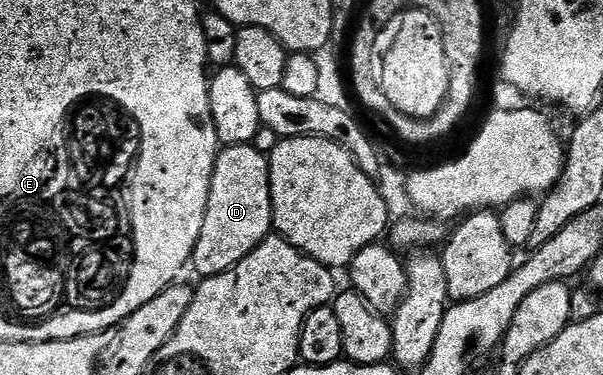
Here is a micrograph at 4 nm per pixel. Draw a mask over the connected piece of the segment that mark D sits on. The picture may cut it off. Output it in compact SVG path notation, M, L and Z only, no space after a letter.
M230 144L222 147L213 167L213 181L209 191L207 214L203 218L203 230L199 234L199 242L195 246L191 261L192 267L197 267L198 277L214 276L231 270L239 262L243 262L243 258L247 258L247 254L251 254L251 250L262 244L273 231L268 155L264 151L261 153L253 144Z

